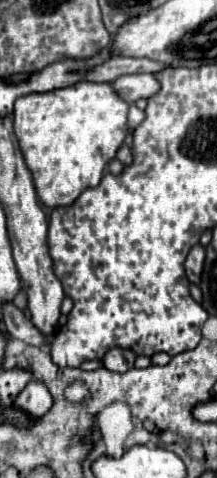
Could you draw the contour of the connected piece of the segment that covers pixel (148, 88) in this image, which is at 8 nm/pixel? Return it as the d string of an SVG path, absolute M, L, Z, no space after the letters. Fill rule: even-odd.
M122 75L114 83L114 89L118 89L118 95L130 103L134 103L140 97L152 97L160 91L160 81L150 75Z

